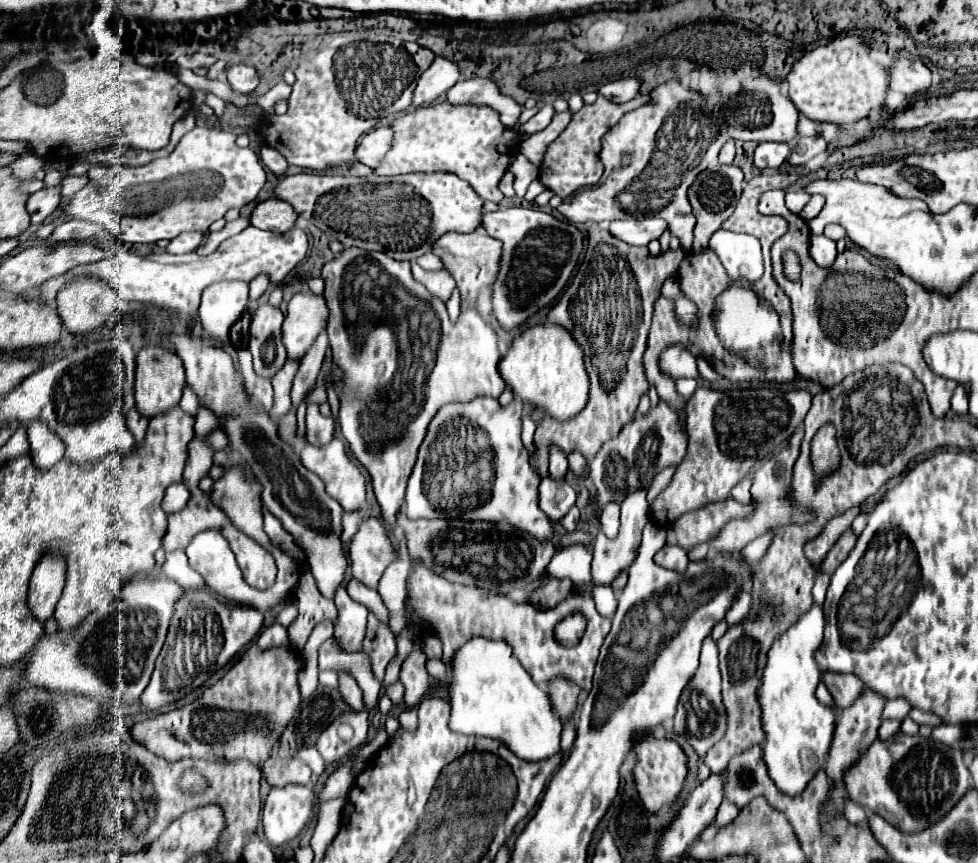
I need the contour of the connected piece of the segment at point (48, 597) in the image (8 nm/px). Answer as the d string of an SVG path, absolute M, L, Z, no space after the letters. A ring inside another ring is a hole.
M55 552L45 554L35 566L29 582L27 606L39 622L45 622L53 616L65 584L65 572L65 560Z

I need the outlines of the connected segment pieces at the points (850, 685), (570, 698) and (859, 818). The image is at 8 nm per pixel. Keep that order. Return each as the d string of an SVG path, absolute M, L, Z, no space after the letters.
M827 672L827 674L823 674L821 680L825 682L825 686L831 692L835 706L839 710L849 708L865 690L865 684L853 674L831 674L831 672Z
M553 678L549 682L549 696L551 696L553 708L563 722L575 714L579 704L579 694L581 694L581 688L577 688L577 684L565 678Z
M850 799L845 802L845 819L851 824L859 824L867 821L864 809Z

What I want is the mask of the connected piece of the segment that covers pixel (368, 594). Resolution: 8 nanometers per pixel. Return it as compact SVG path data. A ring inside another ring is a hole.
M353 578L353 580L347 584L347 594L349 594L355 602L359 602L359 604L371 608L371 610L375 610L385 622L389 622L389 612L387 612L385 604L381 602L377 590L373 590L373 588L369 588L369 586L365 586L363 582L357 582L357 580Z

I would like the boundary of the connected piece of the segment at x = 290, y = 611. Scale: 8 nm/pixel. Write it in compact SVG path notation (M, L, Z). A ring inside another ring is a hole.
M289 604L289 606L285 606L285 608L277 614L277 622L287 628L287 626L295 620L295 616L297 616L297 606L295 606L295 604Z

